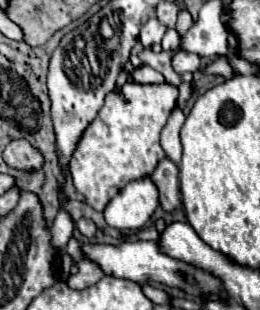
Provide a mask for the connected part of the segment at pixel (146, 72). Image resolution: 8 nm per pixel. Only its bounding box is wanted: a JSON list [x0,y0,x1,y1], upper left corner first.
[134,66,164,84]

